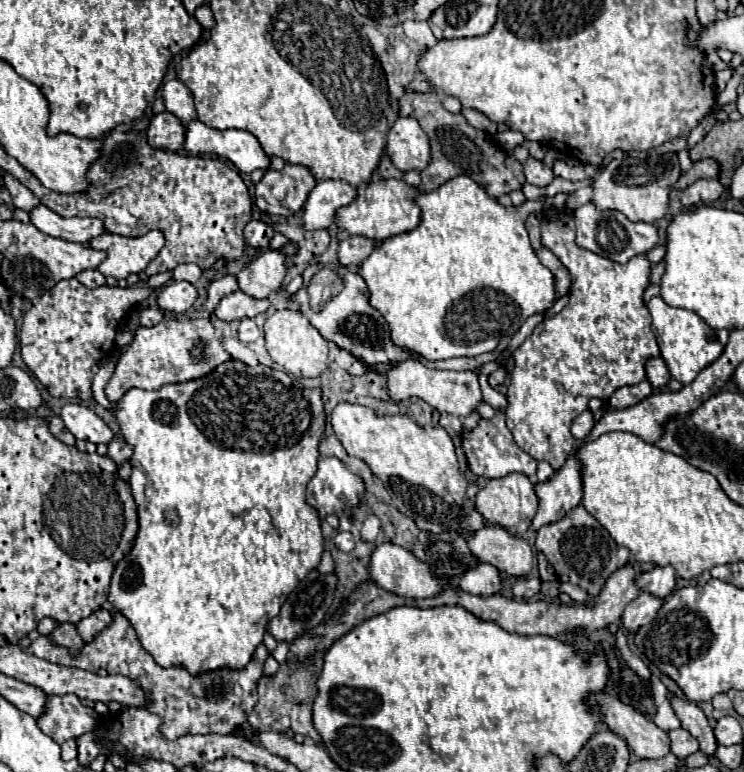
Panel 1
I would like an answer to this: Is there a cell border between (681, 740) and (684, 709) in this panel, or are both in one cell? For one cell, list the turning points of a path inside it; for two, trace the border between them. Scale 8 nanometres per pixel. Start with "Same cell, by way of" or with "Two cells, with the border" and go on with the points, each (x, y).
Two cells, with the border (681, 726), (683, 727), (683, 729), (686, 729), (687, 731), (689, 731), (689, 733), (692, 733), (697, 738), (697, 741), (699, 742), (699, 750)

